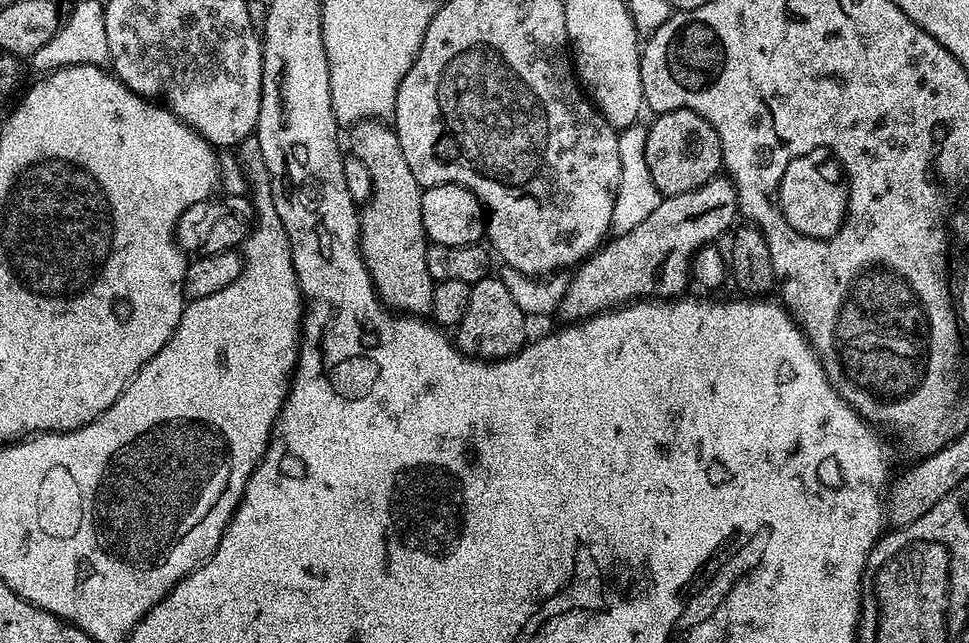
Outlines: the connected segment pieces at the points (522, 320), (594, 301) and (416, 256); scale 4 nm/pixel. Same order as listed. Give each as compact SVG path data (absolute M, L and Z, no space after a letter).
M490 274L472 285L470 290L470 307L466 314L462 314L462 322L454 329L454 343L461 352L468 356L475 356L477 360L504 360L507 356L513 356L524 347L528 336L528 324L525 314L518 310L518 302L510 295L510 290L502 286L502 282L495 275Z
M717 174L702 186L686 194L663 197L659 206L646 217L646 222L642 222L642 226L634 226L634 230L621 236L613 235L587 260L580 261L578 267L571 273L566 294L560 299L558 316L561 316L564 319L561 321L564 322L579 322L590 316L596 316L599 312L610 312L613 308L619 308L638 300L679 297L687 289L684 287L690 284L692 255L699 248L719 241L719 236L724 231L727 233L737 223L737 220L736 188L732 185L731 179L724 174Z
M359 120L351 125L351 155L366 166L370 172L372 197L363 201L360 214L360 253L368 267L370 278L374 282L376 292L381 301L389 309L409 316L427 317L432 311L432 289L434 281L430 274L430 266L426 266L426 254L430 243L426 230L422 226L422 182L414 178L414 170L410 170L406 162L406 154L402 154L402 146L398 142L395 127L379 120Z

